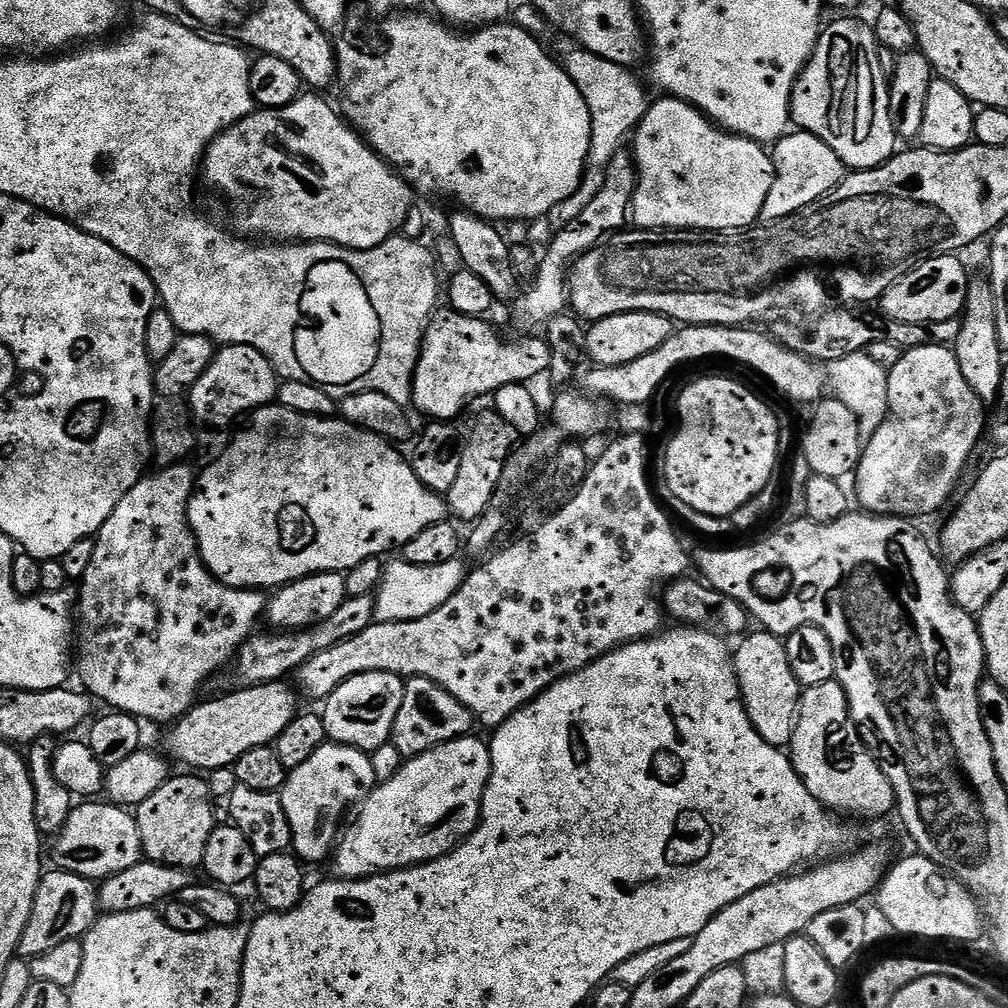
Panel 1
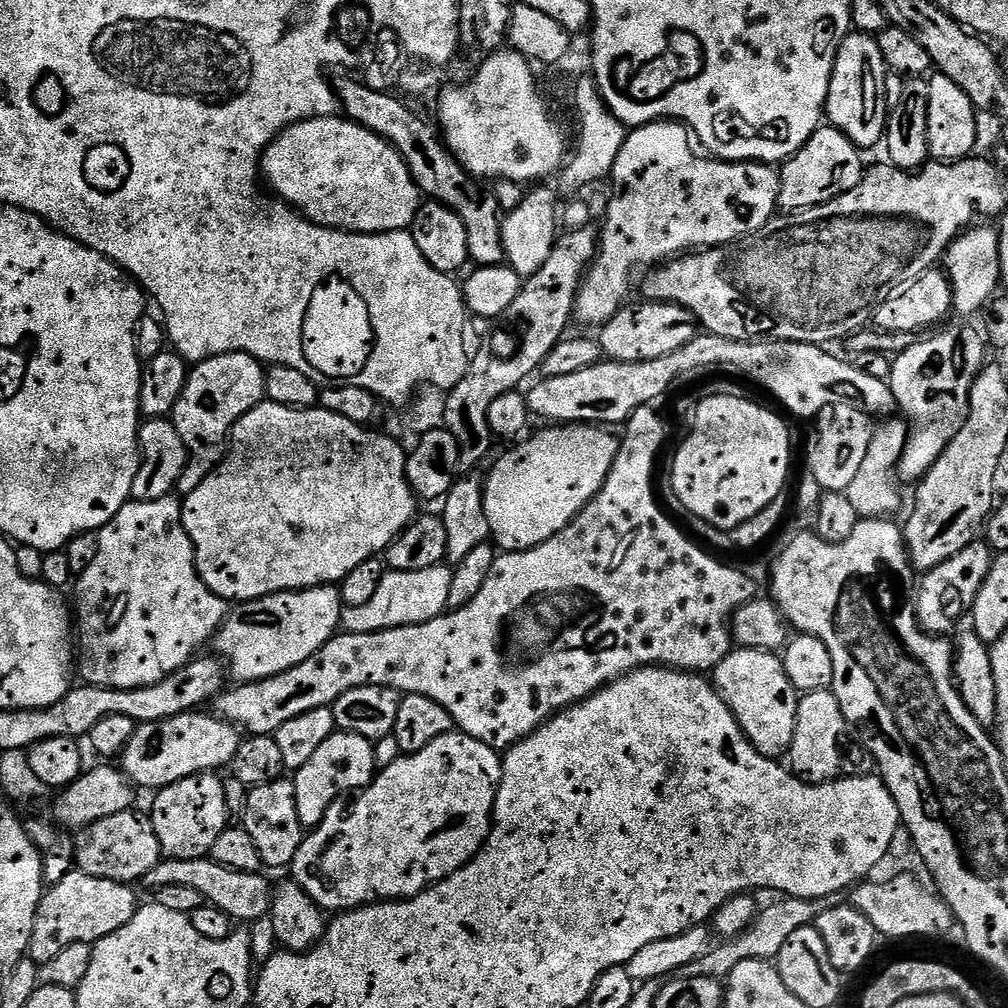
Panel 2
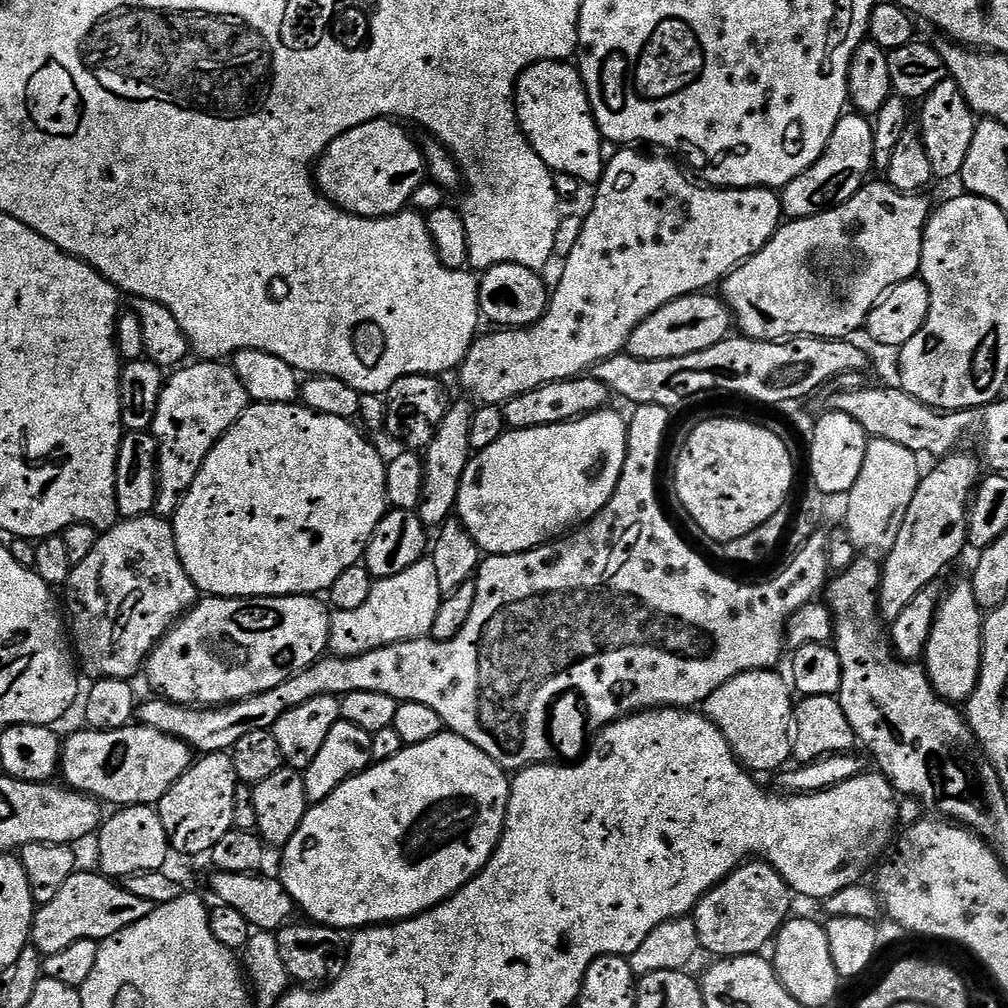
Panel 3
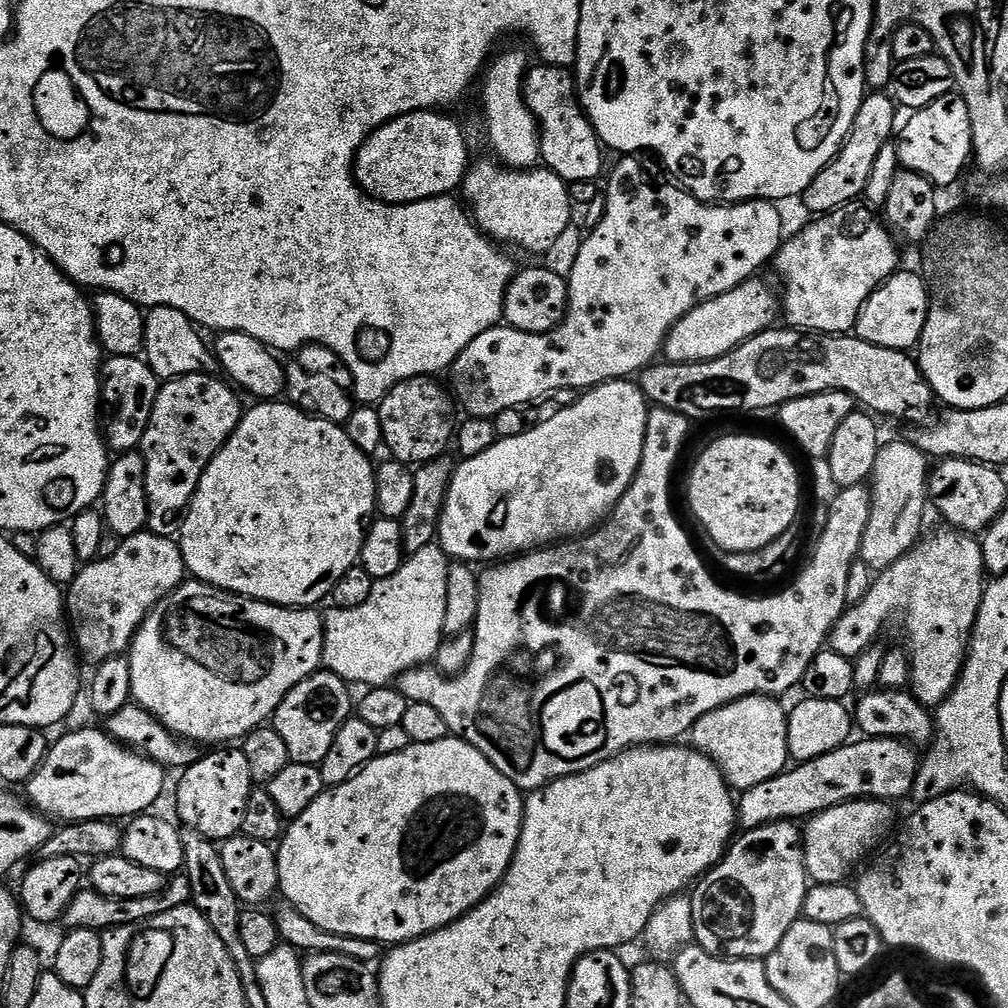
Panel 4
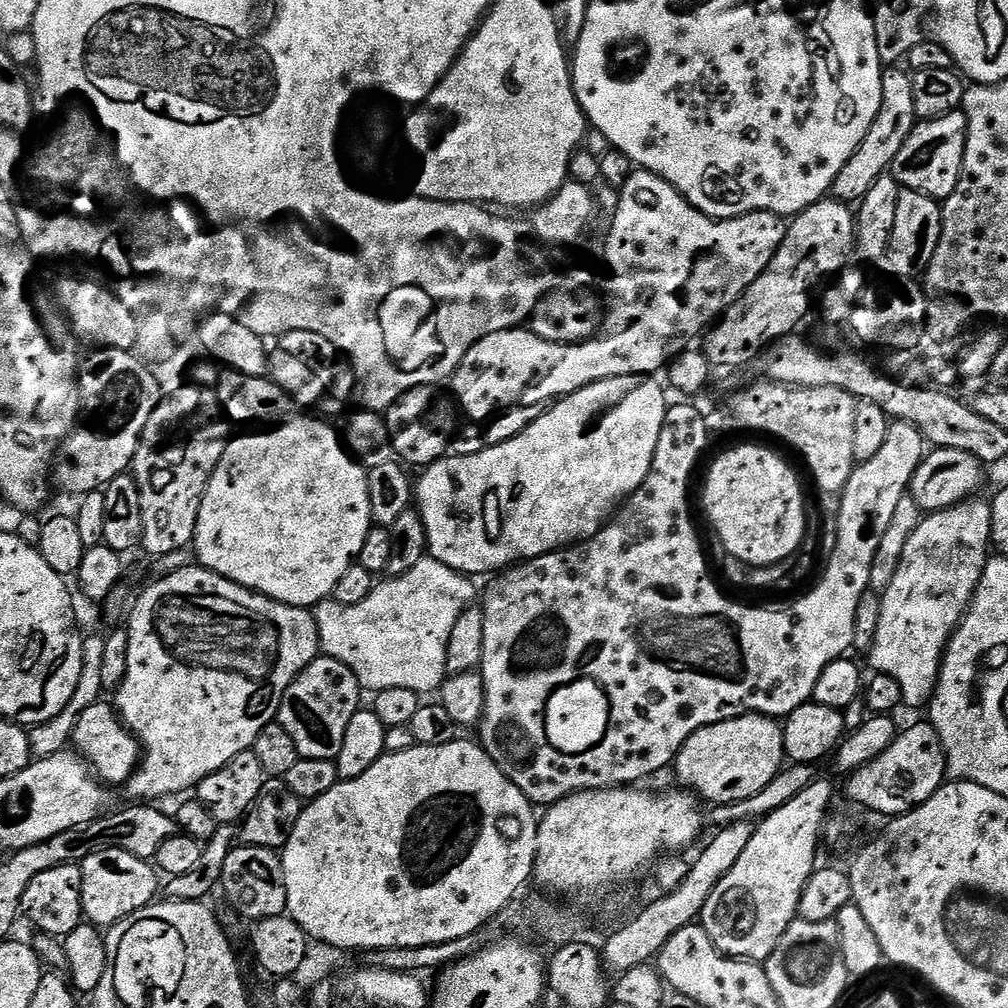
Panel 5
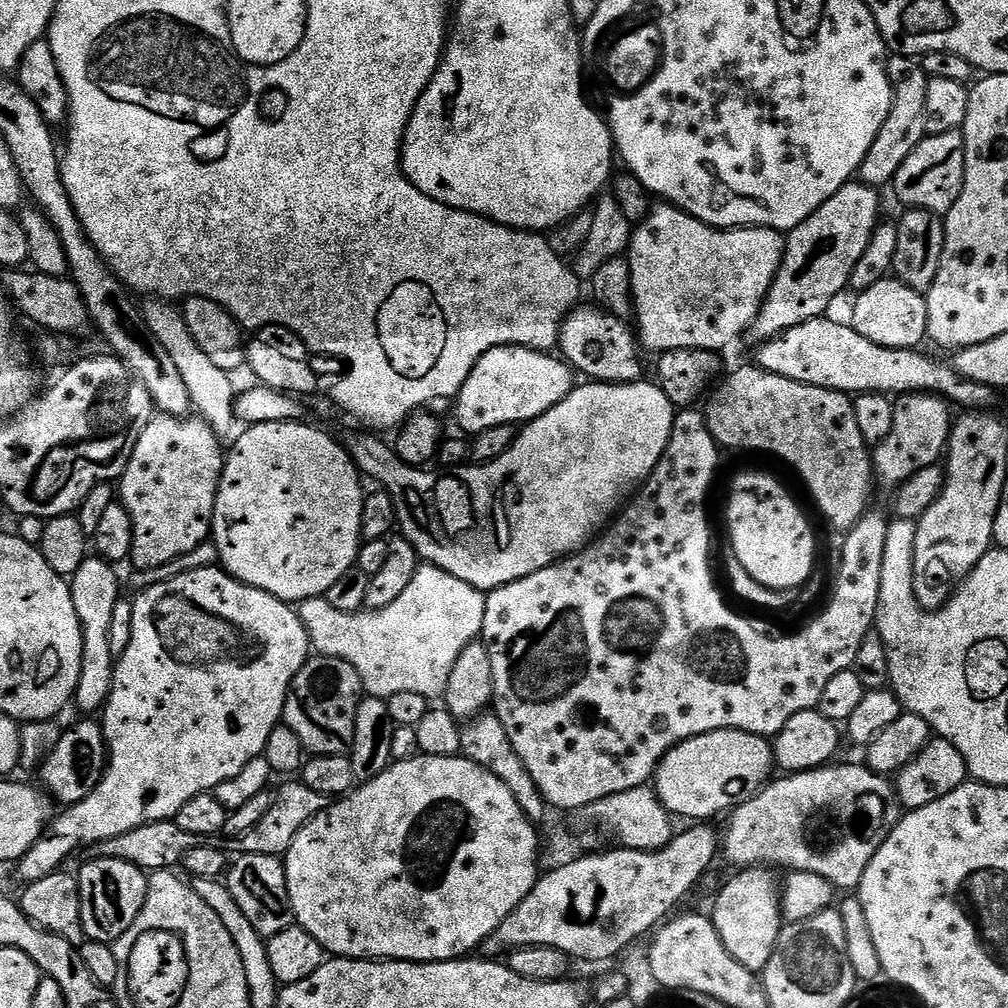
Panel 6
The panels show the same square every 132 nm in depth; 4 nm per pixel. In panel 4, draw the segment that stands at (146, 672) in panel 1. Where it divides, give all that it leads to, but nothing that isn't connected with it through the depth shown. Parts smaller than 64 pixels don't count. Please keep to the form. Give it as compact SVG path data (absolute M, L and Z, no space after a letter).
M147 530L123 537L118 550L108 558L97 558L85 563L75 580L66 588L66 620L74 637L74 648L92 666L123 656L131 649L136 631L144 625L144 620L155 608L159 600L164 600L174 589L185 583L186 569L179 543L173 537L159 536Z

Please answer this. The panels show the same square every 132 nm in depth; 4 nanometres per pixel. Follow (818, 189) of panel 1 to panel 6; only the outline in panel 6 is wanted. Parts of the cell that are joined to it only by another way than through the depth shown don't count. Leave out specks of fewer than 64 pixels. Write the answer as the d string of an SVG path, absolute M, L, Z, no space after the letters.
M919 66L908 68L900 77L895 77L892 90L892 105L886 122L882 122L882 130L878 130L878 138L874 138L874 146L866 154L858 173L861 184L877 190L891 185L898 174L902 162L910 158L910 154L924 141L924 115L926 114L926 86L930 77Z

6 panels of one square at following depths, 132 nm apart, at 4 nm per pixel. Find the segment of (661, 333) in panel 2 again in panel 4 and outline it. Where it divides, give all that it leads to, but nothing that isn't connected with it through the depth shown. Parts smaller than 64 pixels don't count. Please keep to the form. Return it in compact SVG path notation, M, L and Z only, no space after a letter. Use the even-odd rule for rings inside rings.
M761 278L747 280L726 294L704 300L694 310L690 310L668 332L664 340L662 356L669 364L693 364L710 362L730 354L742 342L754 338L759 332L767 332L777 323L782 304L778 294ZM777 316L777 320L776 320Z

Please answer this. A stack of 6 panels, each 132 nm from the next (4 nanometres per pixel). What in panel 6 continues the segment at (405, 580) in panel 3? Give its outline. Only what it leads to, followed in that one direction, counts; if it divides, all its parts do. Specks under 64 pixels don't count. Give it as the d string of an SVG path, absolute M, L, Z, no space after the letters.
M425 563L410 586L390 606L342 614L326 598L302 600L300 620L306 626L311 647L322 656L337 656L358 670L360 687L369 697L422 694L443 697L450 670L458 654L484 631L486 596L479 588L454 578L441 568Z

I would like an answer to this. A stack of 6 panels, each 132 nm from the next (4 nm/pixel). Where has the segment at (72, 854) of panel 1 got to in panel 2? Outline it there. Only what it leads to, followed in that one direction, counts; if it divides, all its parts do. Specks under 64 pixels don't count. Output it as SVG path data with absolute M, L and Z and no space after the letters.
M136 811L104 816L102 822L94 822L79 829L74 836L76 868L94 878L106 878L119 884L131 885L143 881L144 876L160 864L162 853L151 819L145 813L143 816Z

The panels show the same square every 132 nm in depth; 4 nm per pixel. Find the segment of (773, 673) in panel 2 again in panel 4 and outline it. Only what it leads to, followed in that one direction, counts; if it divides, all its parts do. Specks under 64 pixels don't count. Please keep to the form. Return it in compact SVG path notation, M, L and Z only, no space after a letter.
M747 696L738 698L729 704L723 704L718 710L710 710L710 714L702 714L690 733L691 747L703 756L709 756L720 768L724 781L733 790L743 790L758 786L758 782L766 782L779 776L789 767L788 755L788 712L780 705L779 699L771 696Z

